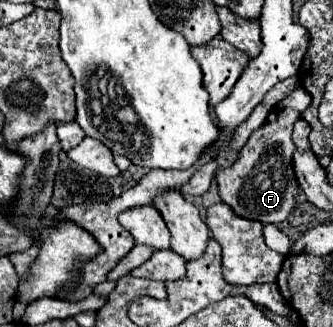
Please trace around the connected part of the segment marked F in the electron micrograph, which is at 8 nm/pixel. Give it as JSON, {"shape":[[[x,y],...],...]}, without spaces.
{"shape":[[[303,87],[289,93],[271,109],[265,123],[257,131],[253,131],[247,145],[239,151],[235,163],[229,165],[227,169],[217,171],[215,179],[219,183],[219,195],[223,203],[227,203],[239,217],[277,225],[297,209],[301,191],[291,165],[291,155],[295,153],[295,143],[291,139],[291,133],[295,121],[301,119],[303,109],[307,109],[309,105],[311,105],[311,95],[307,95]]]}

